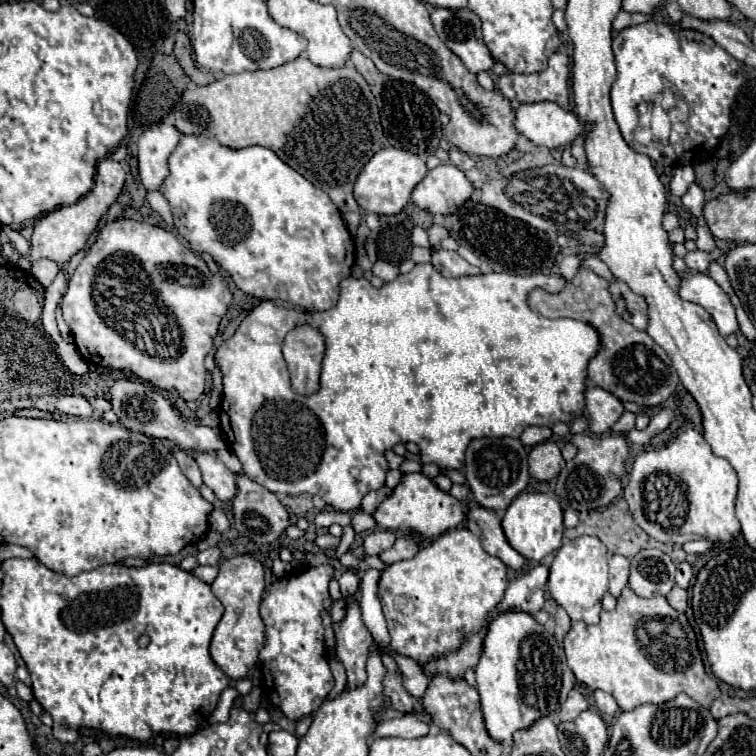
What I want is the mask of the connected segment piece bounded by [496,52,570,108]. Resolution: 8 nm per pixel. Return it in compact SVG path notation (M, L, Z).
M554 52L548 60L548 68L538 74L504 74L498 76L498 92L510 102L532 104L550 100L562 108L568 108L570 60L564 52Z

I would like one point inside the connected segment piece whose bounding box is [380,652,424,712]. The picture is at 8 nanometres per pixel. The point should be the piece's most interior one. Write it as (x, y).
(395, 696)

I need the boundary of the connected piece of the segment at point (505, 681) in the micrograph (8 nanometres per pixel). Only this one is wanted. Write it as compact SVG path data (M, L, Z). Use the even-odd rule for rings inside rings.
M504 612L496 616L488 628L482 658L476 666L476 680L488 734L492 740L512 746L514 732L530 728L548 714L546 700L558 702L562 688L560 648L554 636L536 624L530 614Z

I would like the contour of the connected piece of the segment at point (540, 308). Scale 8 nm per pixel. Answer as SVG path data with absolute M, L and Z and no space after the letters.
M580 268L580 272L558 294L550 294L542 288L532 290L528 306L546 318L568 316L590 322L600 332L602 348L590 360L588 378L596 386L618 396L622 402L648 404L654 408L664 404L676 390L678 374L666 352L660 346L656 348L654 340L644 330L636 330L632 324L616 316L616 304L612 304L612 294L608 292L608 280L594 274L590 268Z

